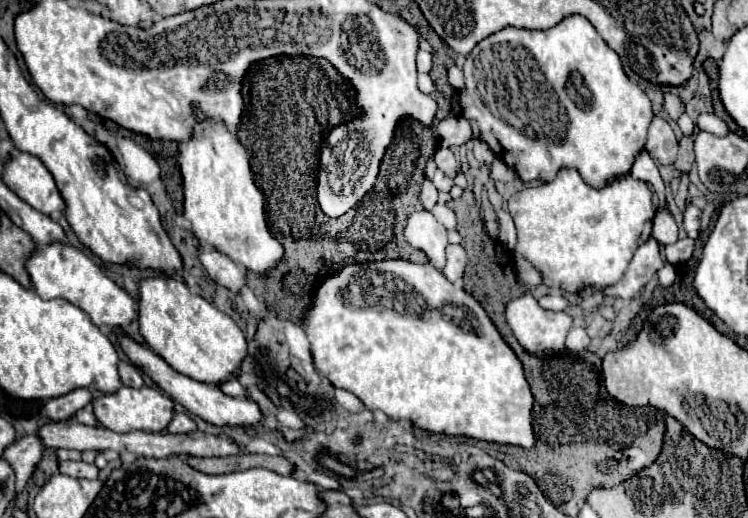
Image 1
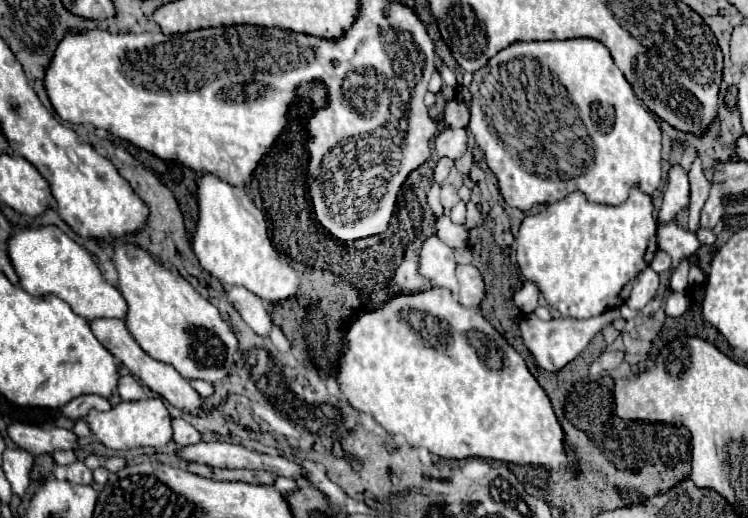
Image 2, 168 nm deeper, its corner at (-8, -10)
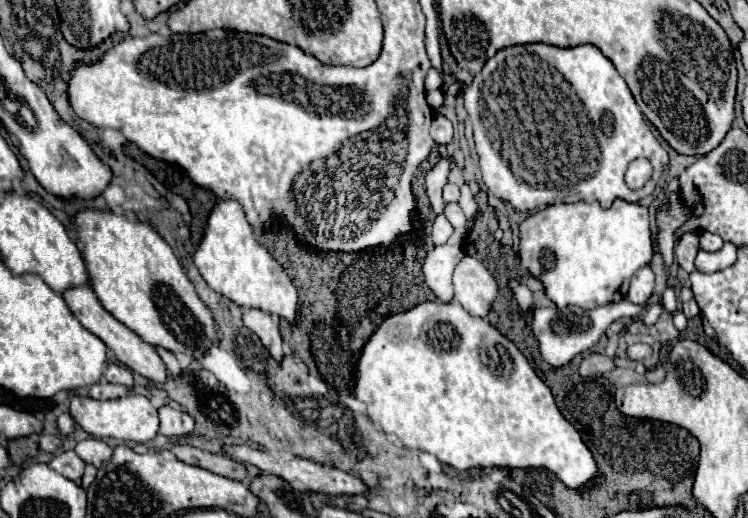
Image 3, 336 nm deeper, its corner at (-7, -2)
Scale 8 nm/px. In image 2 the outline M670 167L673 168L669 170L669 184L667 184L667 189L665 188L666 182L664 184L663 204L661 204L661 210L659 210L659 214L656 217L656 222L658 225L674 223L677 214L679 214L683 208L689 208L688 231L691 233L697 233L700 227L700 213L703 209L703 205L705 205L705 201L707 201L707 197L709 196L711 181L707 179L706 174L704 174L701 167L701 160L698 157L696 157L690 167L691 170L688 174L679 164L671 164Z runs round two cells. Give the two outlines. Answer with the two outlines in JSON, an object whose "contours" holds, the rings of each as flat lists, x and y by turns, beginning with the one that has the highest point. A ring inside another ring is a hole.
{"contours":[[[696,157,691,170,688,172,688,179,690,182,690,199,689,205,689,222,688,231,697,233,700,227,700,213,707,201,711,189,711,181,707,179,701,167,700,158]],[[671,164,670,167,673,168,669,170,669,184,667,184,667,189,666,182,664,184,663,204,656,217,658,225,674,223,677,214,683,208,688,208,691,203,688,174,679,164]]]}

